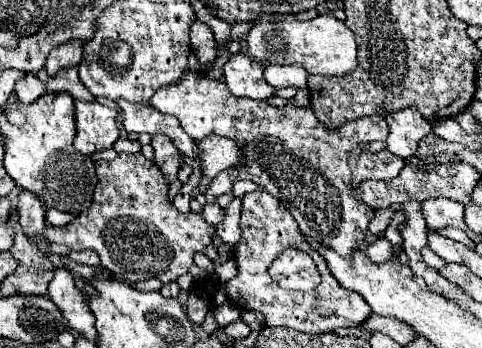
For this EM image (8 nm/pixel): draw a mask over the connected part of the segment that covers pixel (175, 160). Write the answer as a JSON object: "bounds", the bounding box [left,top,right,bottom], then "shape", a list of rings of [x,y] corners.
{"bounds":[152,134,182,182],"shape":[[[156,134],[154,136],[152,146],[154,146],[154,152],[156,152],[154,162],[160,166],[162,174],[166,176],[166,180],[168,182],[174,182],[176,180],[176,174],[178,174],[178,168],[180,168],[182,152],[178,152],[174,148],[174,144],[168,140],[168,136],[162,136],[162,134]]]}

